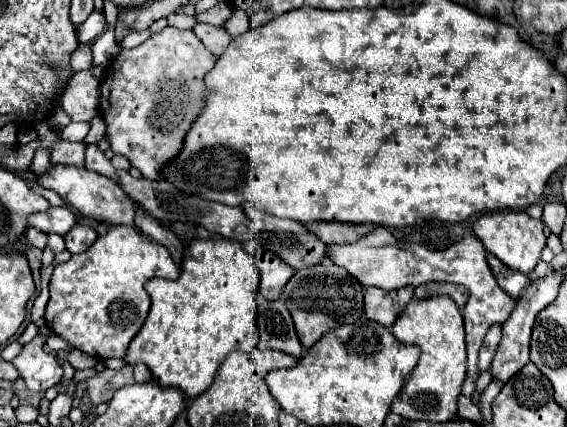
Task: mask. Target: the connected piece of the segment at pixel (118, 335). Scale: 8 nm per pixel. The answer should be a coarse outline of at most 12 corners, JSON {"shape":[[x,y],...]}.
{"shape":[[109,229],[53,269],[45,321],[95,359],[125,357],[143,285],[169,251]]}

